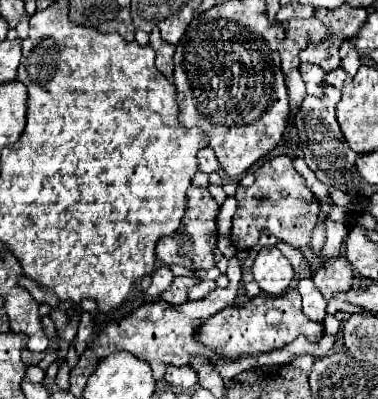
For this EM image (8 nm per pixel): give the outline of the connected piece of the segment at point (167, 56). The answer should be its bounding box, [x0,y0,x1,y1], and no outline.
[149,32,175,78]

